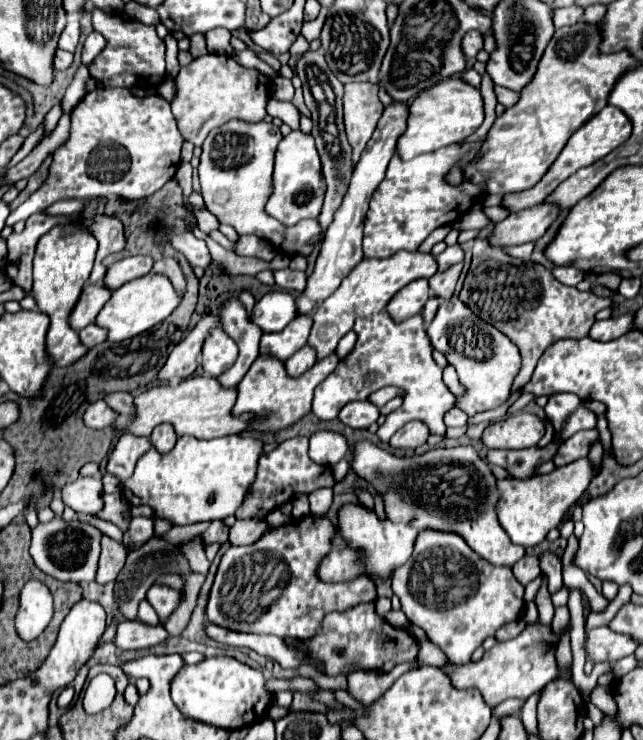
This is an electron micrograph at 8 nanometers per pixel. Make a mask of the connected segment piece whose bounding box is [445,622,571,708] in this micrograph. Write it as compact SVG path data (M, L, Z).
M541 622L529 624L519 636L495 644L491 650L485 652L485 656L479 662L469 662L463 666L447 666L445 674L451 678L455 688L467 690L467 688L477 688L483 696L483 700L495 708L507 698L523 698L527 700L533 692L539 692L545 684L553 682L559 678L559 666L555 660L555 648L557 642L563 634L571 630L571 624L567 624L561 632L553 632L551 626L545 626Z

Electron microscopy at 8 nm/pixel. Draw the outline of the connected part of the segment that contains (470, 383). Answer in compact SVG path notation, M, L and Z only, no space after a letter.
M457 296L441 302L433 322L427 328L435 350L445 354L449 364L455 366L461 384L467 388L463 398L457 398L457 408L475 416L477 412L493 410L511 396L511 384L521 368L521 356L517 346L497 328L485 324L477 314L469 312L467 304L461 304Z

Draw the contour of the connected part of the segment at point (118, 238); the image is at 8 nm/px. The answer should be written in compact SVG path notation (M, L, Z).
M97 212L93 216L93 222L87 226L87 230L97 238L99 250L97 250L97 260L95 268L91 274L91 280L103 280L105 268L103 268L103 258L107 258L113 252L120 252L124 249L126 240L124 236L124 226L113 216L107 216L103 212Z

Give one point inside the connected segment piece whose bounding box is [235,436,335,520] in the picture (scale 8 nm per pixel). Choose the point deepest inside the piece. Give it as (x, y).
(282, 473)

